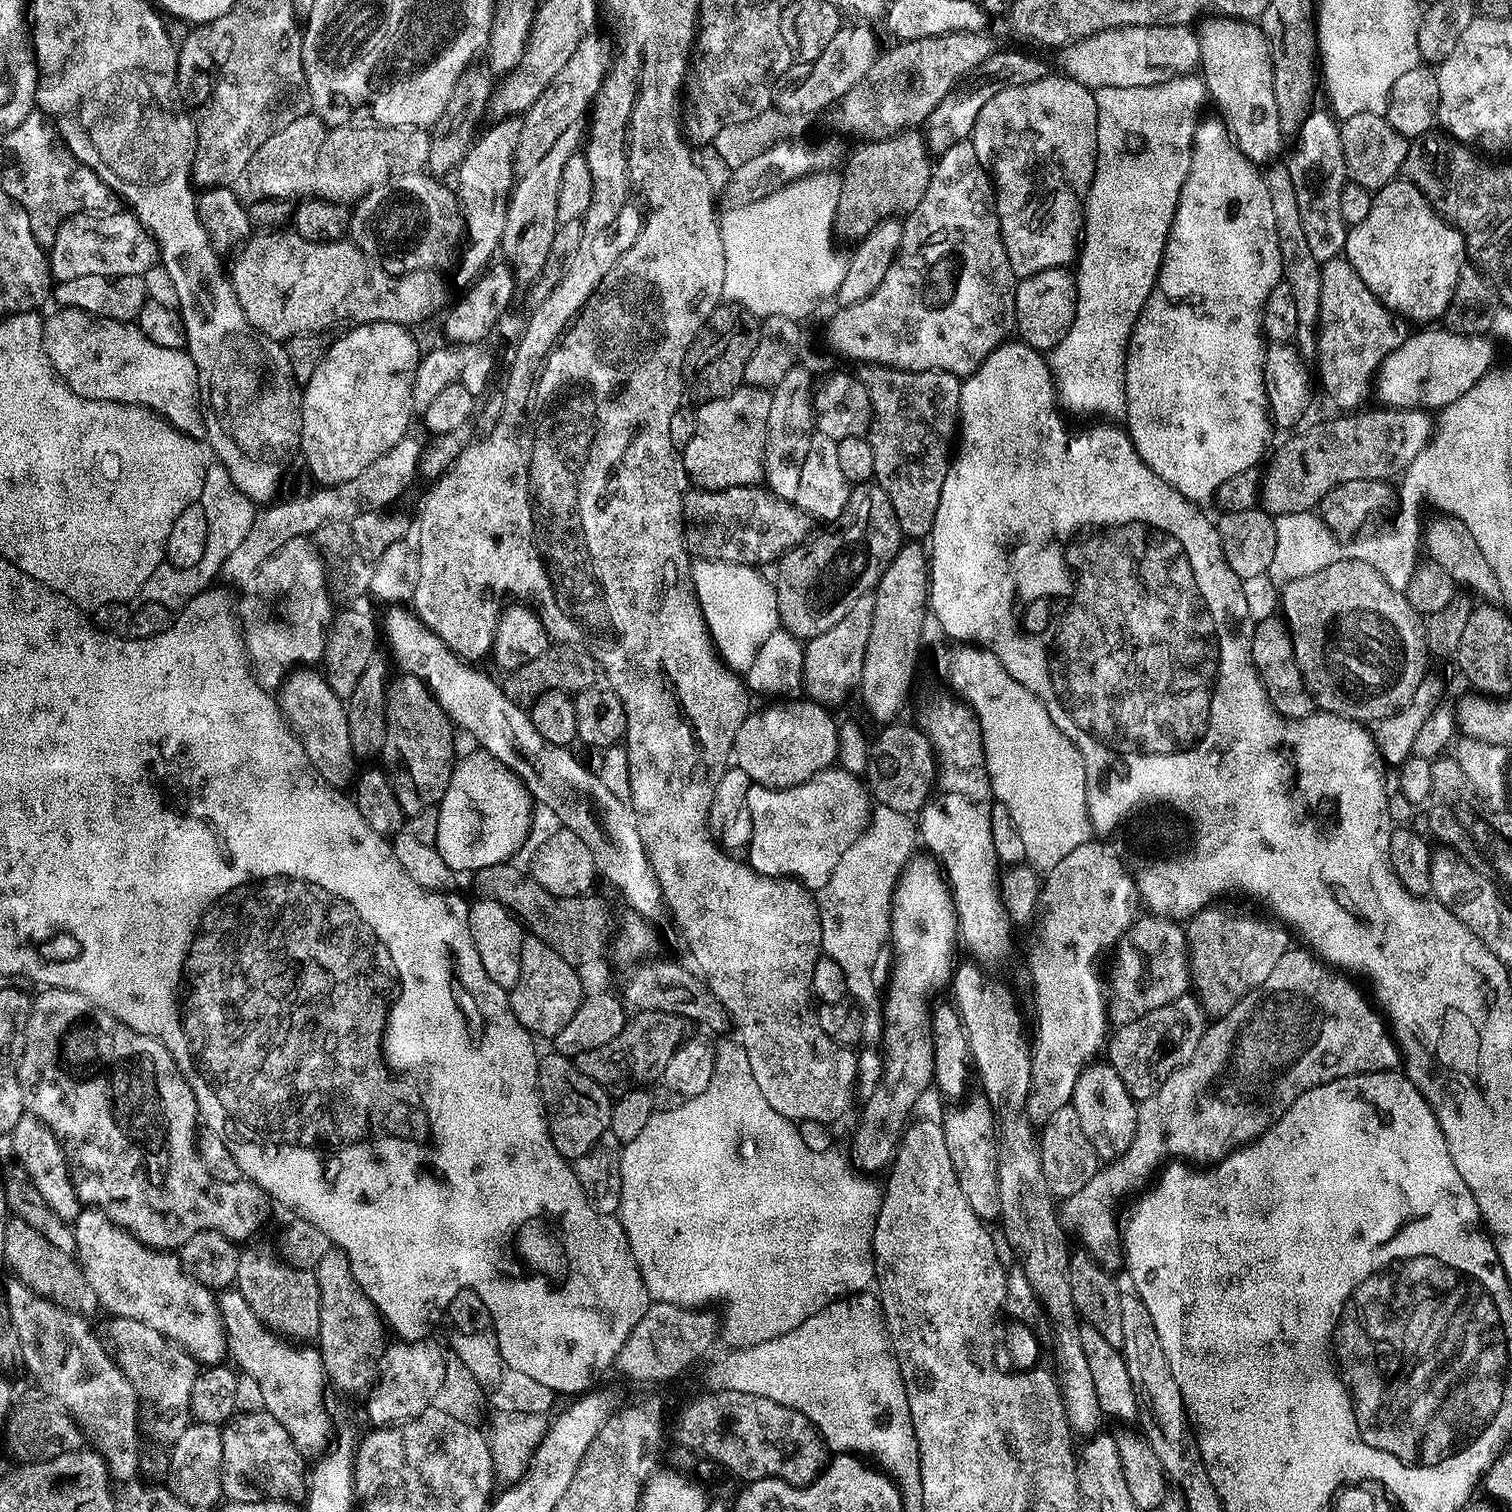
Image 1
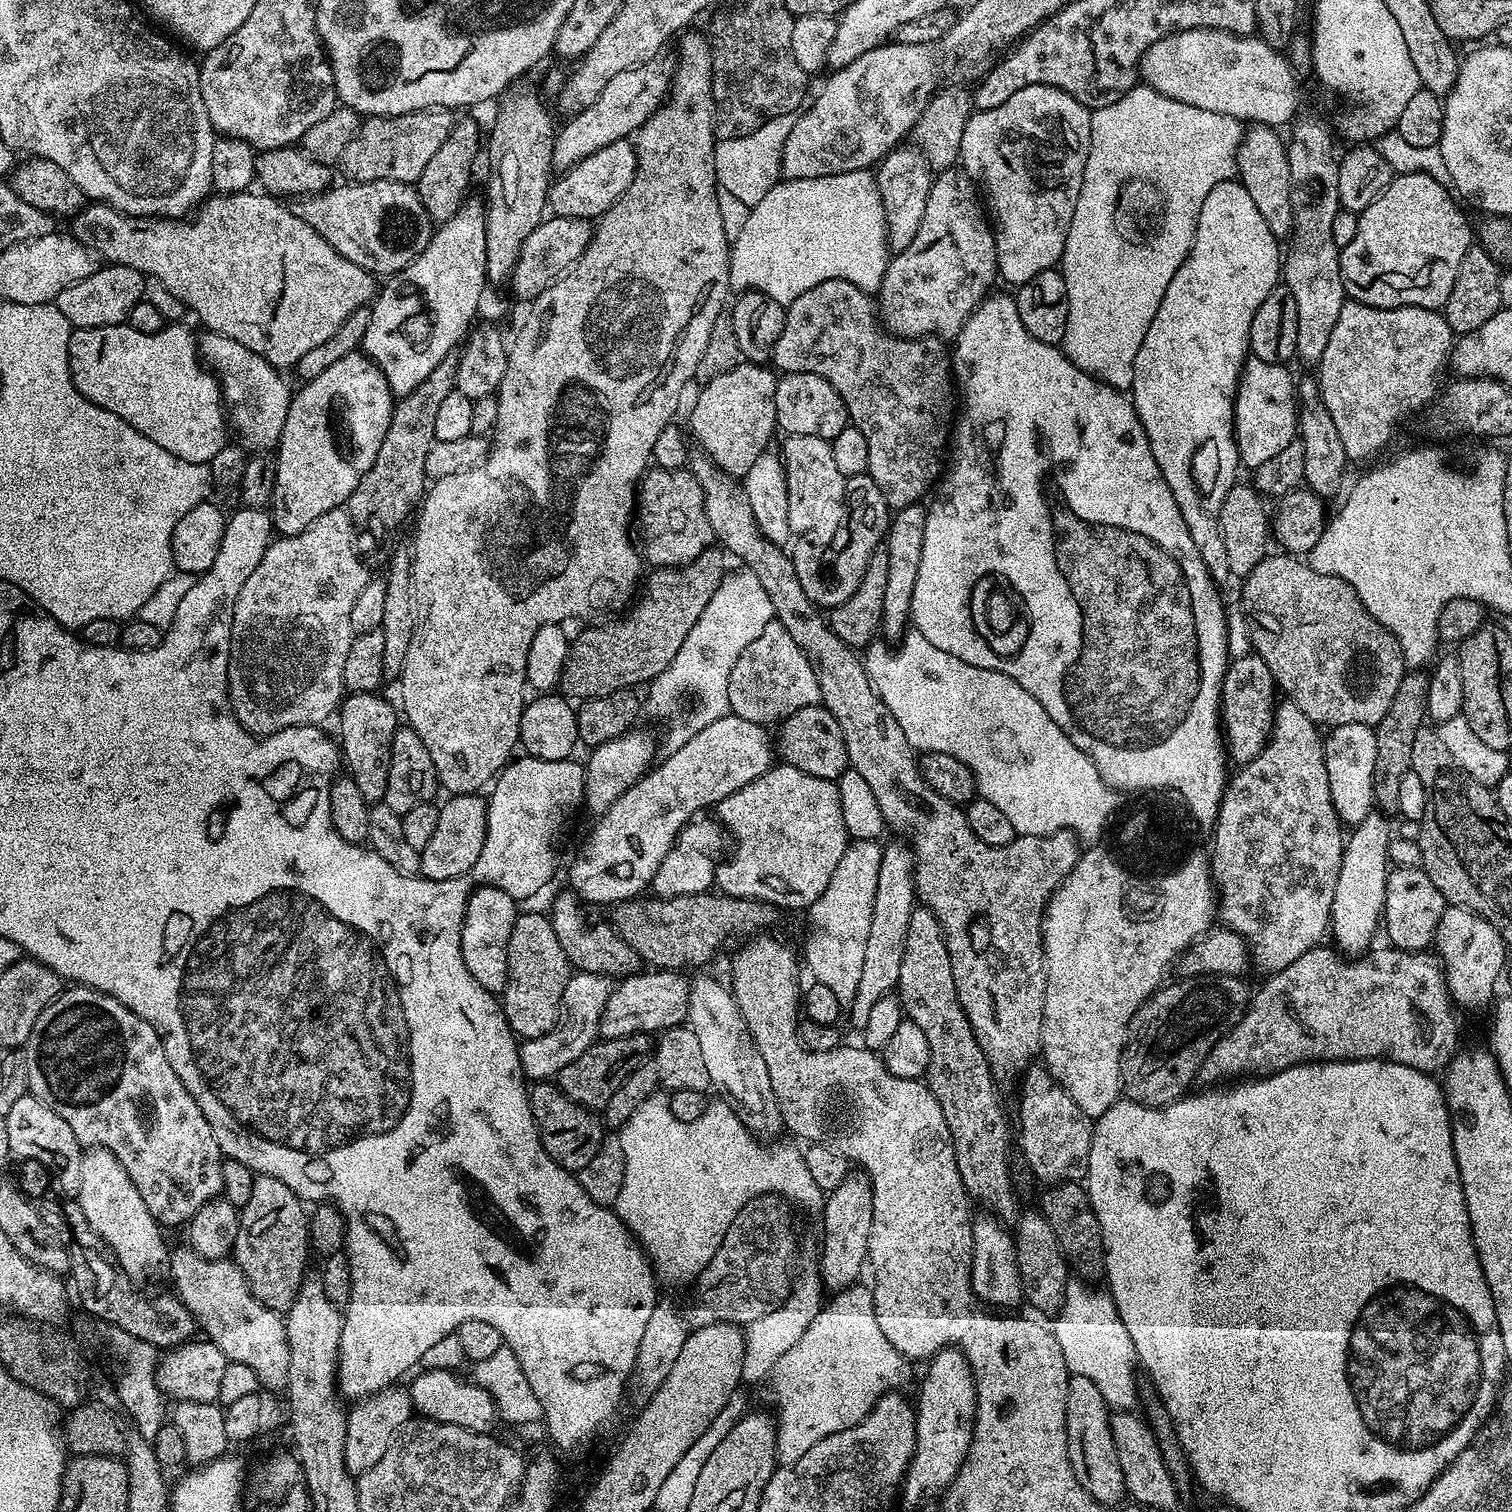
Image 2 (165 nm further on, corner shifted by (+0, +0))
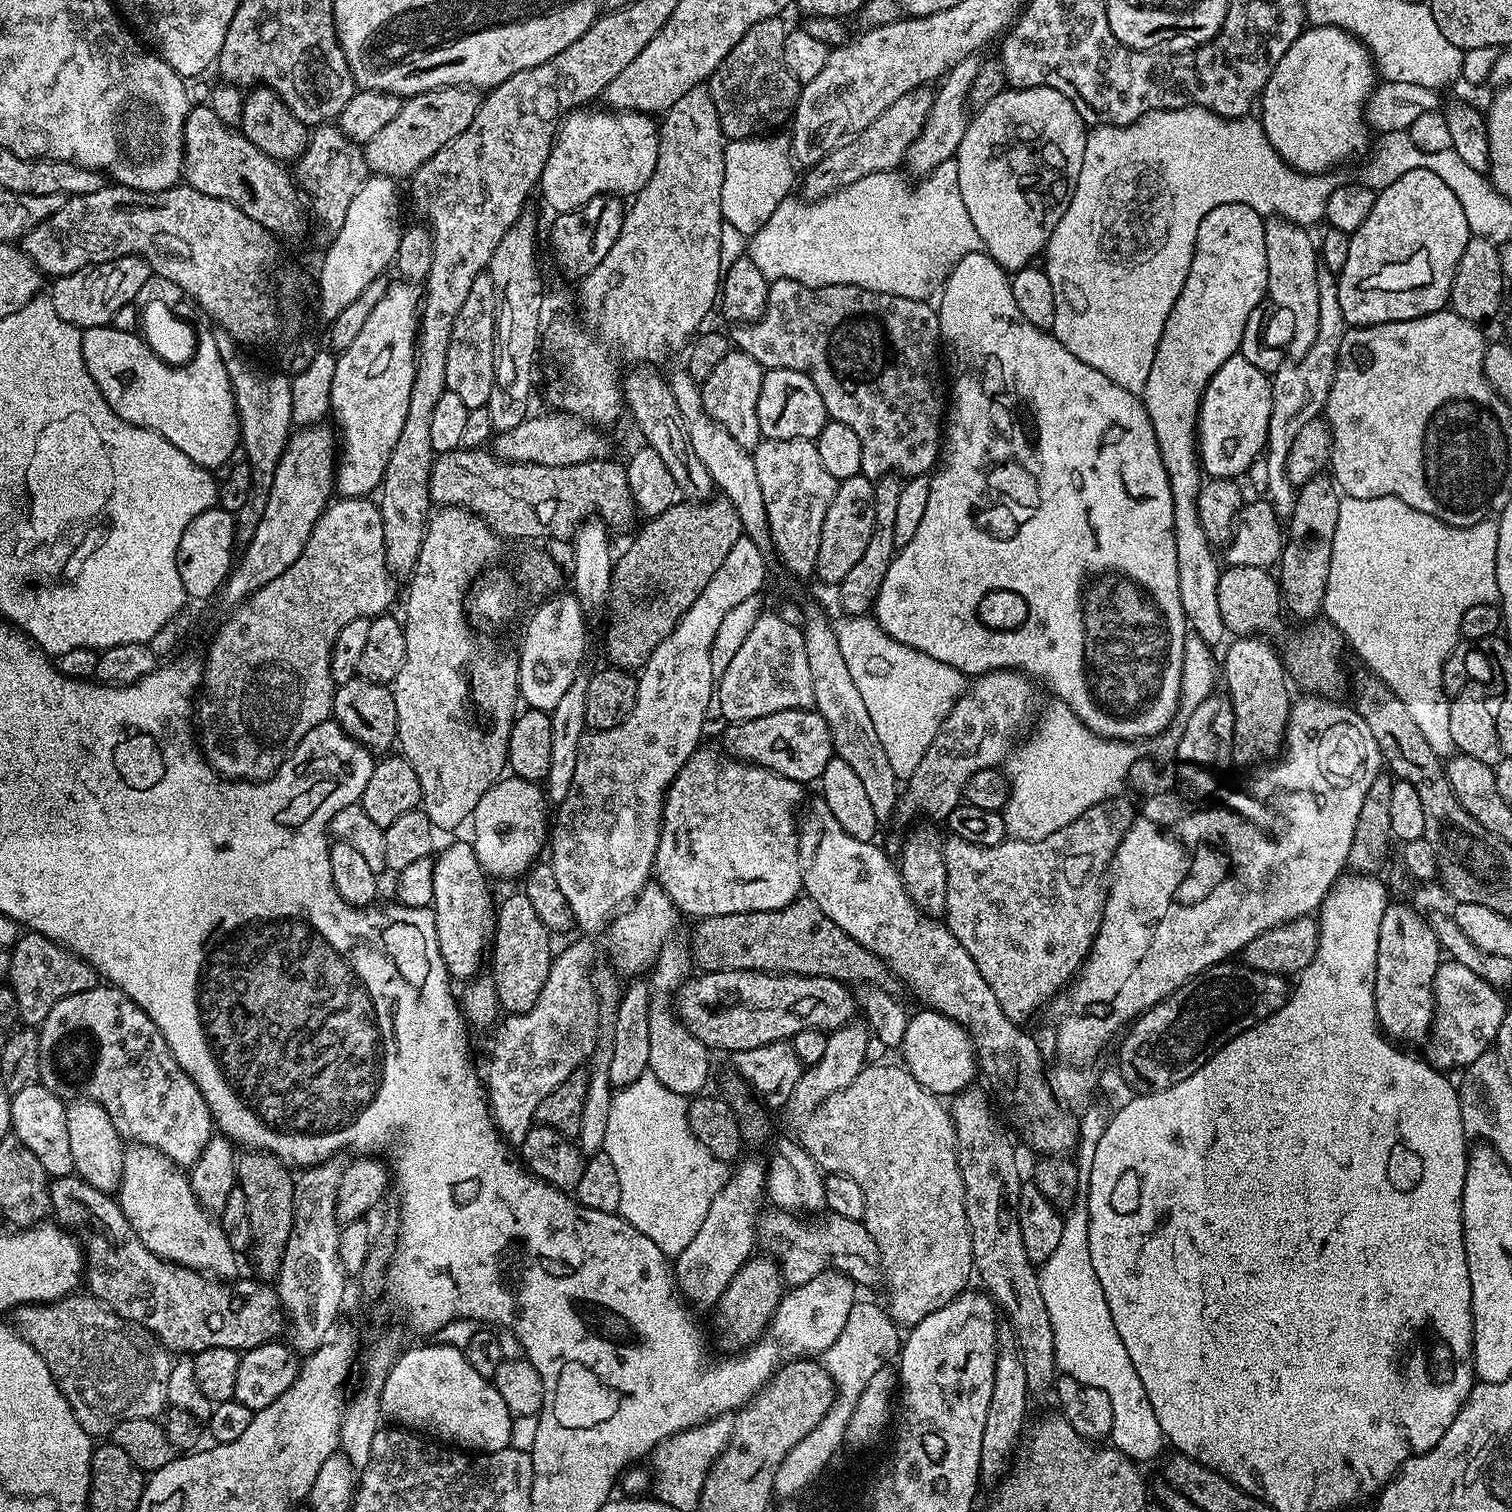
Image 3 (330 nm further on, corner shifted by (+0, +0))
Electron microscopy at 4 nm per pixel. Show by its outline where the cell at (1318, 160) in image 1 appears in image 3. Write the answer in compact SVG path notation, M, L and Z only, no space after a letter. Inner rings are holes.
M1320 270L1318 274L1318 334L1314 337L1314 346L1310 346L1310 350L1306 350L1306 354L1301 360L1286 362L1276 372L1271 373L1270 376L1272 381L1272 413L1270 414L1268 443L1262 456L1262 465L1264 464L1264 484L1268 487L1267 499L1277 517L1280 518L1288 518L1291 515L1297 493L1297 489L1292 485L1290 478L1286 474L1286 454L1290 454L1290 446L1294 443L1294 437L1302 430L1302 426L1306 426L1323 413L1324 403L1330 394L1330 386L1334 378L1338 346L1342 346L1342 338L1346 331L1346 325L1342 318L1342 306L1338 306L1338 286L1336 281L1337 277L1333 273Z

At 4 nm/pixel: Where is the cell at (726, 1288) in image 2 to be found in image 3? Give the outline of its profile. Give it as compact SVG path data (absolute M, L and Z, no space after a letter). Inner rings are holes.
M783 1210L771 1211L761 1215L756 1234L759 1247L782 1265L785 1285L800 1288L818 1278L818 1274L833 1270L843 1272L857 1286L865 1284L872 1288L883 1281L884 1267L880 1251L863 1222L824 1214L819 1217L821 1220L817 1224L803 1224L799 1215Z

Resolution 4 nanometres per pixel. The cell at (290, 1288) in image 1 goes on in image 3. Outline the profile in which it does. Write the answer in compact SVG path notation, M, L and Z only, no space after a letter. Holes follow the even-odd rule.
M244 1150L236 1161L236 1182L246 1194L252 1227L250 1257L256 1263L255 1275L275 1278L280 1274L282 1256L294 1222L294 1176L289 1165L279 1160L273 1152Z

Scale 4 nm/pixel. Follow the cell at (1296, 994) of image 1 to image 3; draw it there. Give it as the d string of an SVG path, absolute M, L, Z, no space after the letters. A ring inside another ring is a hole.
M1445 959L1438 966L1432 993L1436 996L1436 1012L1432 1015L1432 1031L1423 1045L1423 1059L1441 1070L1467 1069L1483 1052L1495 1045L1502 1018L1510 1010L1509 1005L1504 1005L1505 993L1483 981L1474 974L1474 970L1462 966L1462 962L1450 959Z

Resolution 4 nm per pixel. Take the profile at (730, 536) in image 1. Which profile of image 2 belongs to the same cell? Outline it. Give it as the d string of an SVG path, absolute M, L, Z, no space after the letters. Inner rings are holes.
M656 468L644 473L638 485L638 524L639 520L643 559L656 568L680 568L694 562L704 549L713 547L712 527L704 513L702 486L692 471L684 468L675 468L672 472Z

